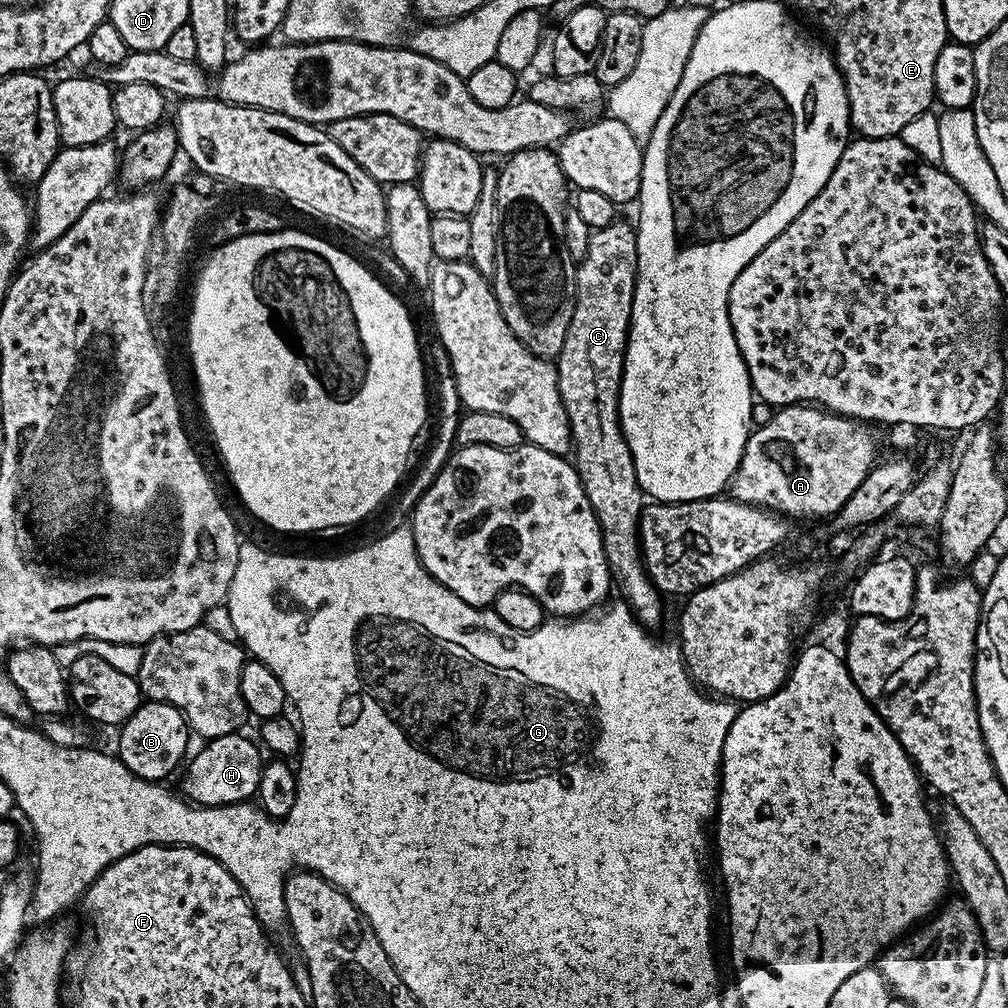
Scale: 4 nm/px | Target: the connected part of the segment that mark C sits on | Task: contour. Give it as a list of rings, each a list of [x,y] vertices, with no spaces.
[[[623,218],[613,220],[610,226],[598,228],[592,232],[590,238],[590,246],[586,250],[586,258],[582,258],[576,266],[576,305],[574,306],[574,318],[570,318],[570,330],[566,330],[566,342],[562,342],[562,350],[559,356],[555,357],[556,365],[556,381],[558,382],[558,390],[562,394],[562,406],[566,406],[566,414],[570,422],[570,430],[572,431],[572,446],[574,449],[574,467],[576,473],[580,475],[582,486],[586,490],[586,498],[590,502],[590,506],[594,510],[594,514],[598,518],[598,526],[602,534],[602,542],[604,543],[604,553],[608,559],[608,571],[612,574],[615,587],[620,587],[623,603],[628,605],[628,609],[635,616],[639,624],[644,625],[645,629],[656,630],[660,623],[664,620],[664,600],[665,597],[656,589],[654,582],[648,577],[647,570],[644,569],[644,555],[640,552],[640,515],[644,513],[646,507],[646,497],[640,491],[640,483],[636,477],[634,470],[634,458],[630,454],[630,446],[626,442],[626,438],[620,429],[620,383],[622,382],[622,374],[624,373],[624,351],[628,345],[628,327],[630,326],[630,314],[632,313],[632,303],[634,302],[634,286],[636,285],[636,267],[638,266],[638,250],[636,249],[636,228],[628,225]]]

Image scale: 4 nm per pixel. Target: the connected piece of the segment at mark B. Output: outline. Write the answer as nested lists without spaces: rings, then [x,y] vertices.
[[[155,702],[141,703],[140,709],[131,718],[125,724],[119,725],[118,732],[120,732],[118,759],[135,776],[140,776],[143,780],[167,781],[167,776],[176,767],[179,769],[185,759],[184,751],[188,748],[190,729],[188,723],[184,721],[184,715],[174,706]]]

